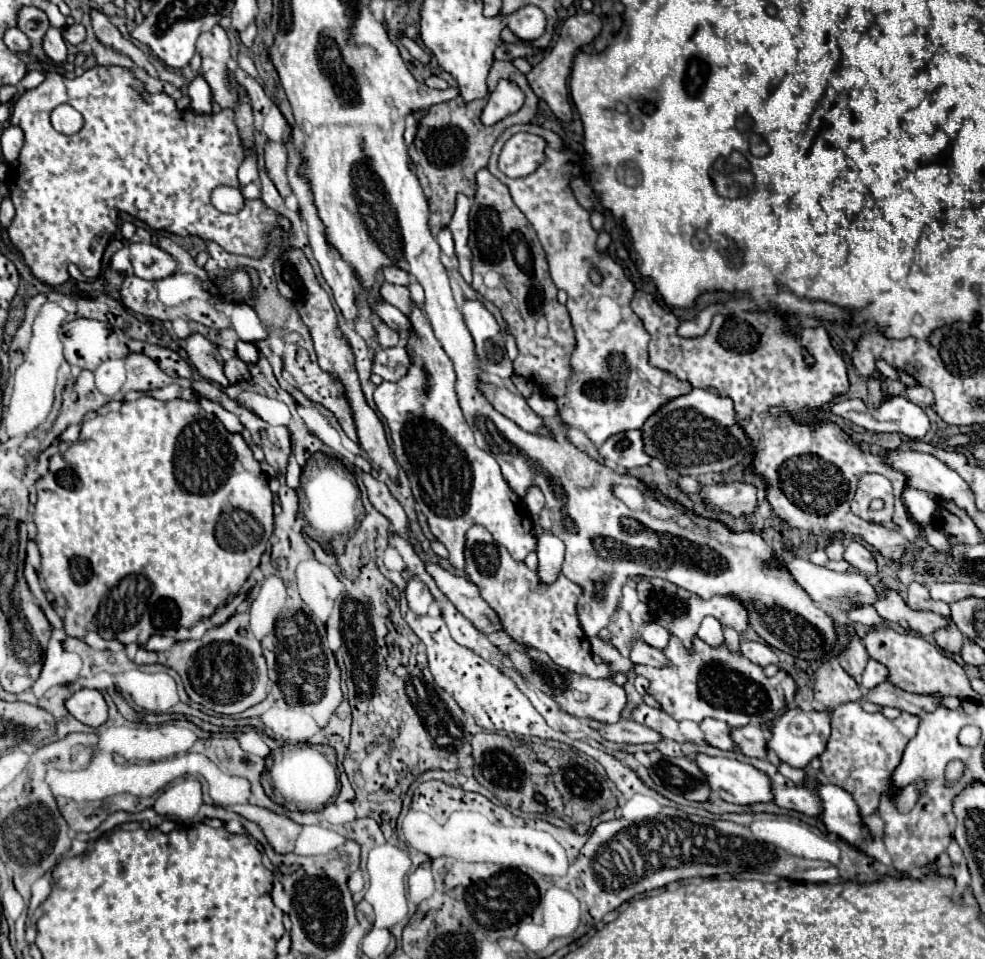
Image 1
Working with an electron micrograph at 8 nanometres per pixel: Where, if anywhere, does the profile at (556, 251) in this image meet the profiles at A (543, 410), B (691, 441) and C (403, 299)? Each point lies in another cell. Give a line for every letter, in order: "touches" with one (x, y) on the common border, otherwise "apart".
A: touches (556, 406)
B: touches (661, 405)
C: apart

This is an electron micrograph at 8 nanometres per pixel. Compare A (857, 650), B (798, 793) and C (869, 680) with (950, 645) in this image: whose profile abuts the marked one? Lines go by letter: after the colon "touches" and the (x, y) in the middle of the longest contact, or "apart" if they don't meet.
A: apart
B: apart
C: apart

